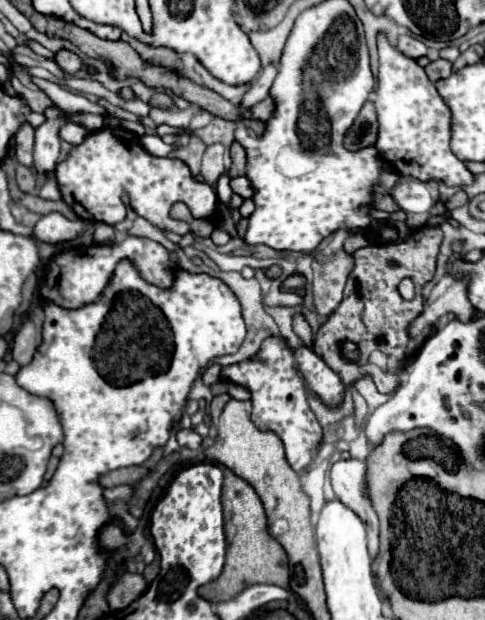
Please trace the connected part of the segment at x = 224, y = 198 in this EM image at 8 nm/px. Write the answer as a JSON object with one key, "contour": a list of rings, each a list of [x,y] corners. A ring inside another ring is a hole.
{"contour":[[[222,174],[221,179],[218,179],[216,183],[216,192],[218,200],[226,206],[228,205],[228,202],[230,201],[231,196],[233,194],[229,182],[229,177],[226,174]]]}

